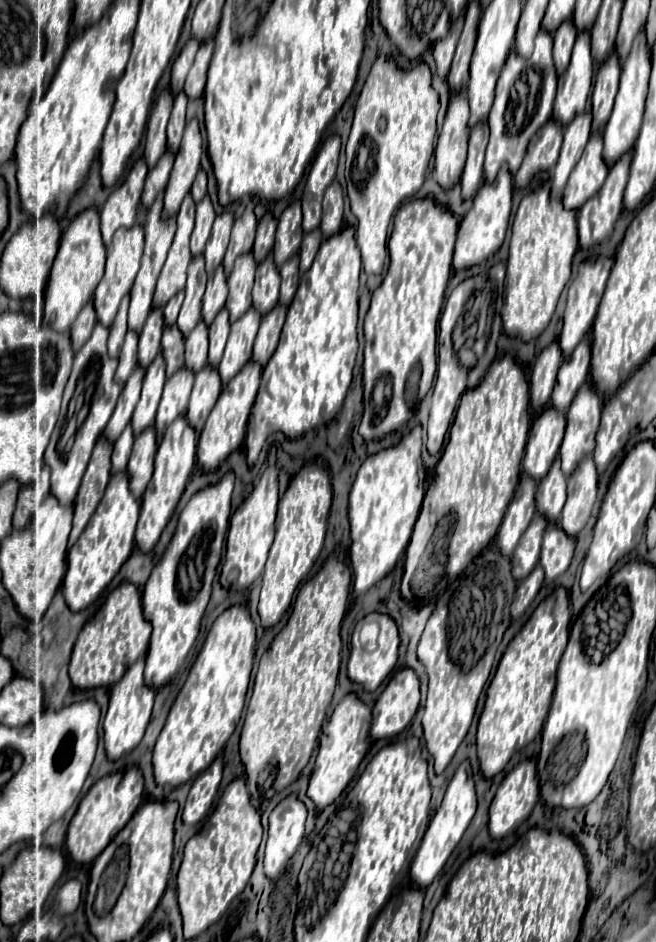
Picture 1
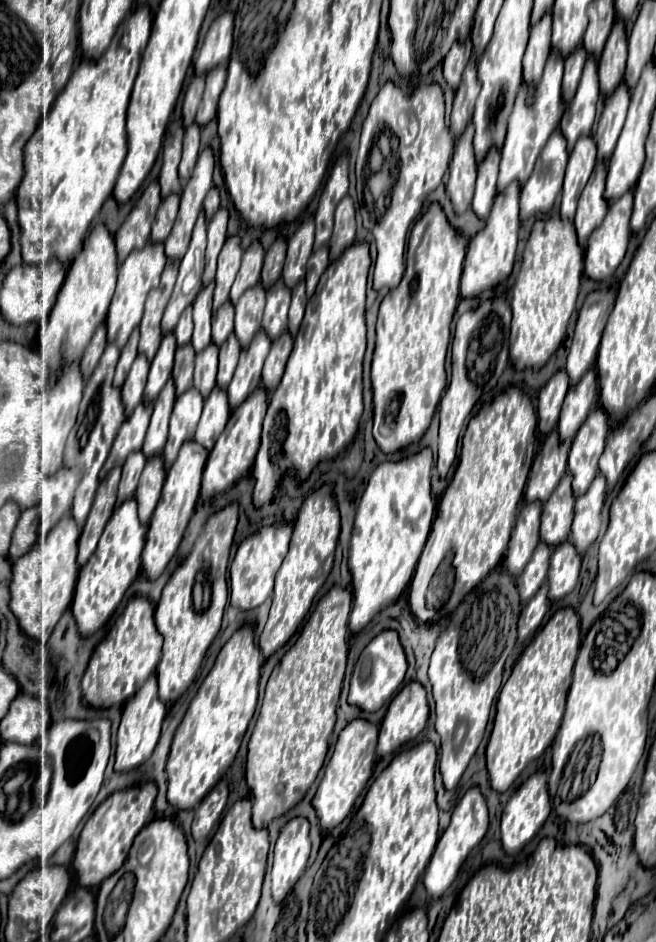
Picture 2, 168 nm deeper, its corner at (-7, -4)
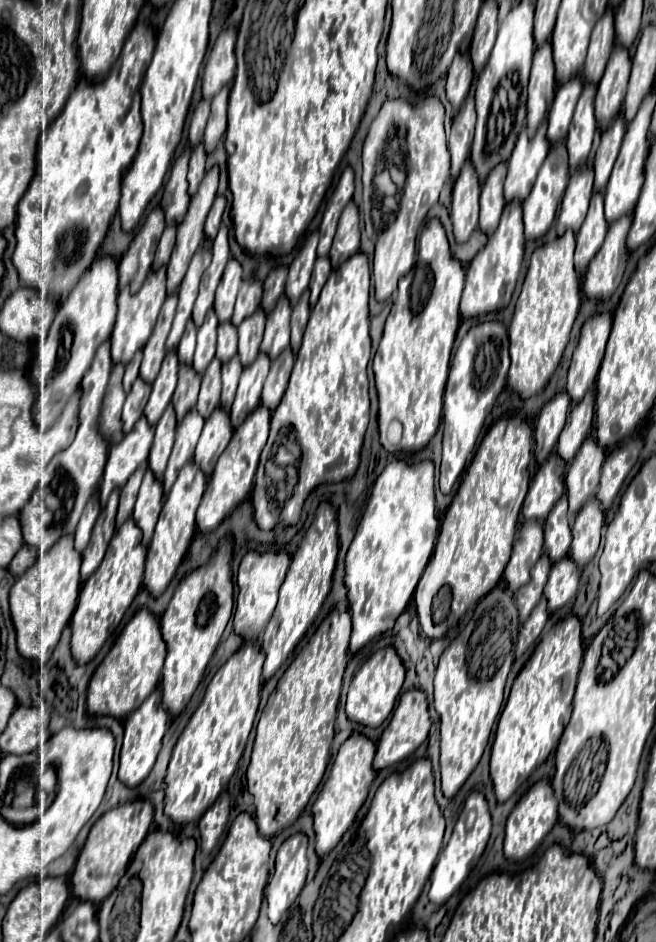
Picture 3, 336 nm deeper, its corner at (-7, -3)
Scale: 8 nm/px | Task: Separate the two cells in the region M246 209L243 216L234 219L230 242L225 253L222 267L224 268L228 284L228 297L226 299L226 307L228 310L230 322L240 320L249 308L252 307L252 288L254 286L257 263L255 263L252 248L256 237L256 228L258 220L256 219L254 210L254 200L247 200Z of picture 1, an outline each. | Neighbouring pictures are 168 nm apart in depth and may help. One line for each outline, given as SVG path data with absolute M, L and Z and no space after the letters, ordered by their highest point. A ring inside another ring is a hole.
M249 199L246 203L243 216L234 219L230 242L222 265L226 277L231 274L237 257L252 251L254 245L258 220L253 213L254 200Z
M252 251L237 257L234 268L227 277L228 297L226 307L230 322L240 320L252 307L252 288L254 286L257 263Z

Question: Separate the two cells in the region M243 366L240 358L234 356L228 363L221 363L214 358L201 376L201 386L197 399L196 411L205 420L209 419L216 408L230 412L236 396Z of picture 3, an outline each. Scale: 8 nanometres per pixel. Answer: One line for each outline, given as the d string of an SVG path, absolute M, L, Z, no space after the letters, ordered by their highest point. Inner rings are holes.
M234 356L232 360L228 360L228 363L222 364L220 408L224 412L230 412L231 410L241 377L241 371L243 371L243 366L241 365L240 358L237 356Z
M214 358L209 363L204 376L201 376L201 386L195 409L205 420L209 419L212 412L220 407L222 364L218 358Z

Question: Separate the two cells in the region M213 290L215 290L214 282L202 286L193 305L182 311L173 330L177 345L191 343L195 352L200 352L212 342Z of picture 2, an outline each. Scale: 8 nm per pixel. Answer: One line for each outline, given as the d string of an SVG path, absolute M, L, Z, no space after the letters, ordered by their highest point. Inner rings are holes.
M215 283L202 286L193 303L193 333L191 346L200 352L212 342L211 314L213 314L213 290Z
M193 305L188 306L182 311L173 333L176 338L177 345L191 343L193 333Z

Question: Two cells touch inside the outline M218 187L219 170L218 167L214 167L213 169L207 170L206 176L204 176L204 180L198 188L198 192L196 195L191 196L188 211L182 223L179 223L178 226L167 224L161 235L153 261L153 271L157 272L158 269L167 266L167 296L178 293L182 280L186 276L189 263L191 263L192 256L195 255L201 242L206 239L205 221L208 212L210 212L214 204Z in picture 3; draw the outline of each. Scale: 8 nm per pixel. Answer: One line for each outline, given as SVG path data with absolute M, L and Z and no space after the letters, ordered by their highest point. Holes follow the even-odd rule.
M218 167L207 170L206 176L202 184L198 188L196 195L191 196L188 211L184 216L182 223L177 226L177 239L176 244L173 247L172 255L167 263L167 296L177 294L186 276L189 263L191 263L192 256L195 255L197 248L200 247L201 242L205 240L205 221L214 204L215 197L217 196L217 190L219 187L219 170Z
M167 224L167 227L161 235L160 242L158 243L158 248L153 261L153 271L157 272L158 269L167 266L172 255L173 247L176 244L176 239L177 226Z

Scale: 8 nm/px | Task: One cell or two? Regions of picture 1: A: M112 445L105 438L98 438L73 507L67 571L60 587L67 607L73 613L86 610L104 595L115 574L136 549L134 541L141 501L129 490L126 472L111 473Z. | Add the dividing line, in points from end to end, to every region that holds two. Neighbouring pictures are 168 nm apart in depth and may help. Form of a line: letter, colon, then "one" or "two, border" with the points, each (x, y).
A: two, border (112, 474), (82, 534), (75, 544), (68, 549)

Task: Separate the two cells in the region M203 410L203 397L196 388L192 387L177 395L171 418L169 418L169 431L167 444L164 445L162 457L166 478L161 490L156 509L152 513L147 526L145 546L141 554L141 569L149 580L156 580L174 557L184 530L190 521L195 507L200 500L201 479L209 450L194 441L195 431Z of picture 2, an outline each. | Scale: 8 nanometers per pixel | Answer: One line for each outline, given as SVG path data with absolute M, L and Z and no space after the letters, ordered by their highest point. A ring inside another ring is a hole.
M192 387L183 392L183 395L177 395L169 418L167 444L161 455L165 471L172 467L183 443L194 438L202 410L203 397L196 388Z
M194 439L188 440L183 443L183 447L178 451L172 467L166 471L160 498L147 526L145 546L141 554L141 569L149 580L156 580L162 575L180 545L185 533L184 530L187 528L186 526L200 500L201 479L208 453L209 450L197 444Z

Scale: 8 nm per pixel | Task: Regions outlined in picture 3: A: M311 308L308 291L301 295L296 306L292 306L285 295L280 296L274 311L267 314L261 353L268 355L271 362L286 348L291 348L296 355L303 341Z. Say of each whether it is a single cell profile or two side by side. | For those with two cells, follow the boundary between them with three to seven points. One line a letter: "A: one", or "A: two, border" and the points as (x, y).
A: two, border (293, 306), (290, 312), (289, 347)

